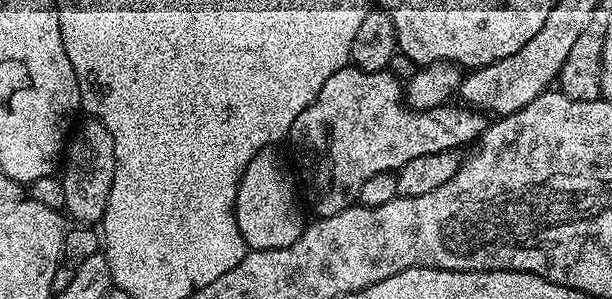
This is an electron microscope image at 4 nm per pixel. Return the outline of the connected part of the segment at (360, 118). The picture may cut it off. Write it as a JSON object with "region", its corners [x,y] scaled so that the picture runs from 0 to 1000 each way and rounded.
{"region":[[[572,214],[547,241],[472,431],[471,472],[479,475],[492,552],[495,649],[505,659],[513,719],[539,729],[578,686],[587,629],[606,589],[652,572],[665,535],[680,535],[683,522],[752,505],[765,475],[778,478],[792,445],[794,385],[758,348],[740,351],[703,368],[667,365],[657,264],[634,234],[593,241]]]}

